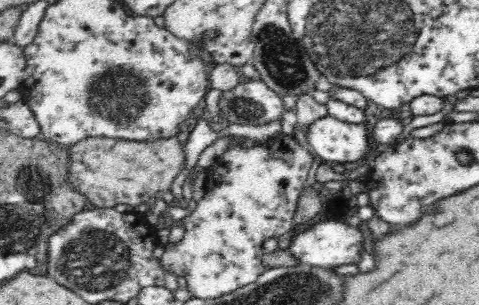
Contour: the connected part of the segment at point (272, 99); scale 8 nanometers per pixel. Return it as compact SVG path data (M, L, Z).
M243 79L234 89L222 91L218 110L227 125L232 123L240 123L240 125L266 125L266 123L280 121L280 119L287 118L288 116L292 117L290 113L286 113L286 107L284 107L281 96L270 89L270 86L265 81L260 79Z

